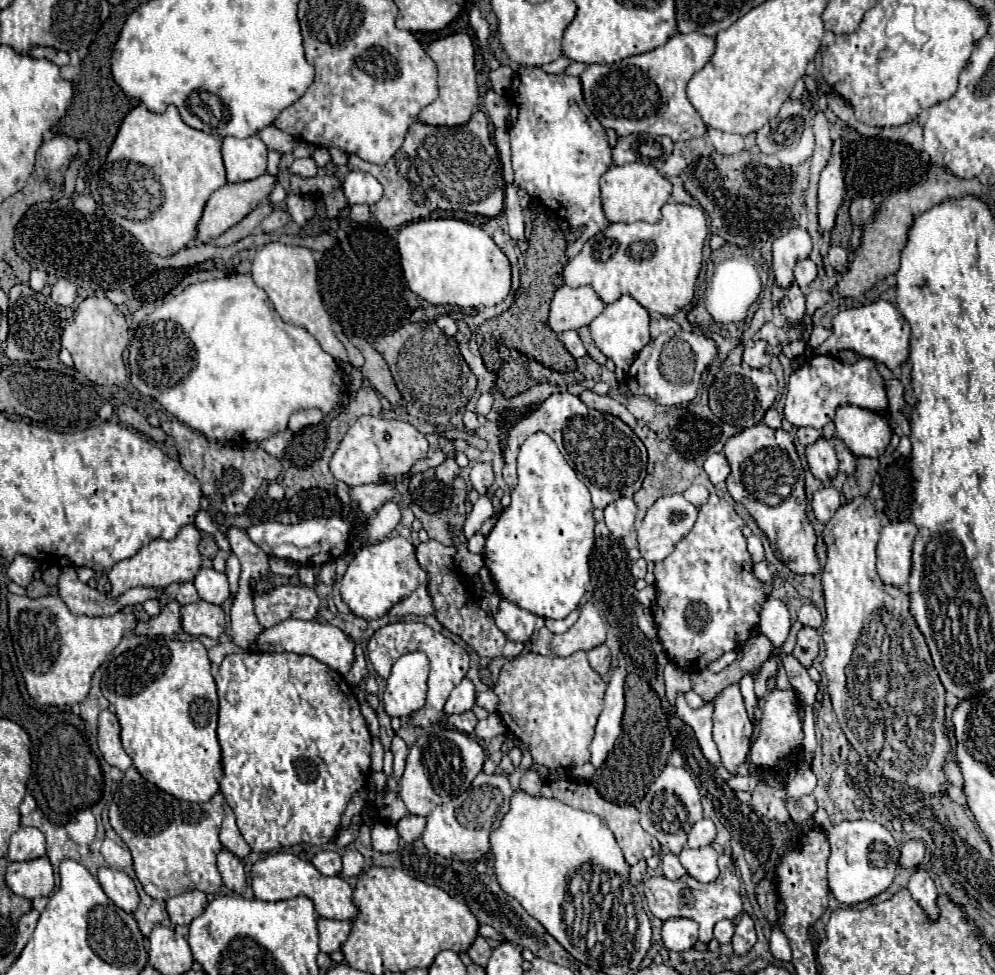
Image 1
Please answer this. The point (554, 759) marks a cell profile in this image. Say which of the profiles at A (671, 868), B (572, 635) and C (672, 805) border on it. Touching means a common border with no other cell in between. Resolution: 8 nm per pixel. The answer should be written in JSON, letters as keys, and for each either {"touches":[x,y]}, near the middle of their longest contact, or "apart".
{"A":"apart","B":{"touches":[570,654]},"C":"apart"}

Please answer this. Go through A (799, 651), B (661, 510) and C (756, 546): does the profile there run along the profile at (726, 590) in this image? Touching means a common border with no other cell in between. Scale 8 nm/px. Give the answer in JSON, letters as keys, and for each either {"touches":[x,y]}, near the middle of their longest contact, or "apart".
{"A":"apart","B":{"touches":[682,538]},"C":{"touches":[748,552]}}

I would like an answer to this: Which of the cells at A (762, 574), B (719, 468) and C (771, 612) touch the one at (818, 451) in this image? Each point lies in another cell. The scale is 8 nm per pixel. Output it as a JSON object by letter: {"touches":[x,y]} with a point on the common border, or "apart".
{"A":"apart","B":"apart","C":"apart"}

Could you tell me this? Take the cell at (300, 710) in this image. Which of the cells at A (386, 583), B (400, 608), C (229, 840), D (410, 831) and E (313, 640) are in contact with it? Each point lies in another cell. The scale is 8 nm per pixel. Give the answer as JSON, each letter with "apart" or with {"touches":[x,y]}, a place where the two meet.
{"A":"apart","B":"apart","C":{"touches":[237,825]},"D":"apart","E":{"touches":[301,654]}}

